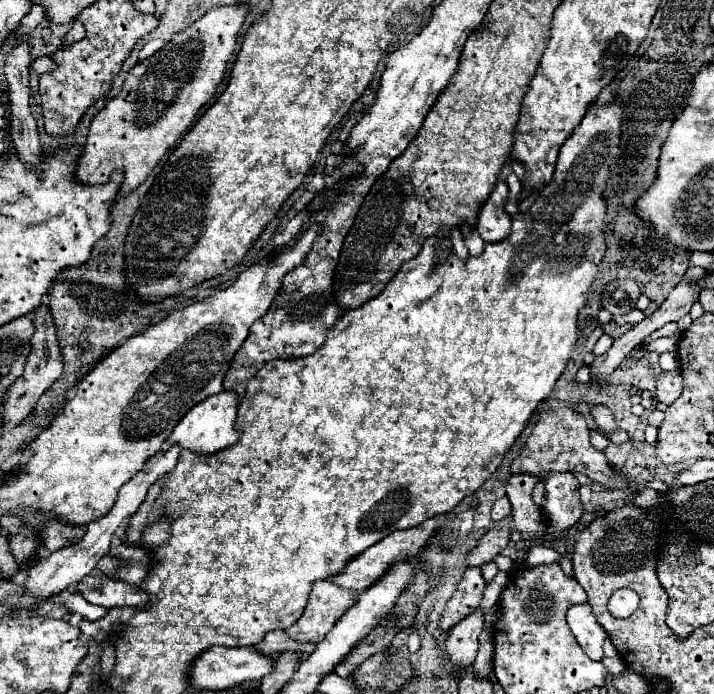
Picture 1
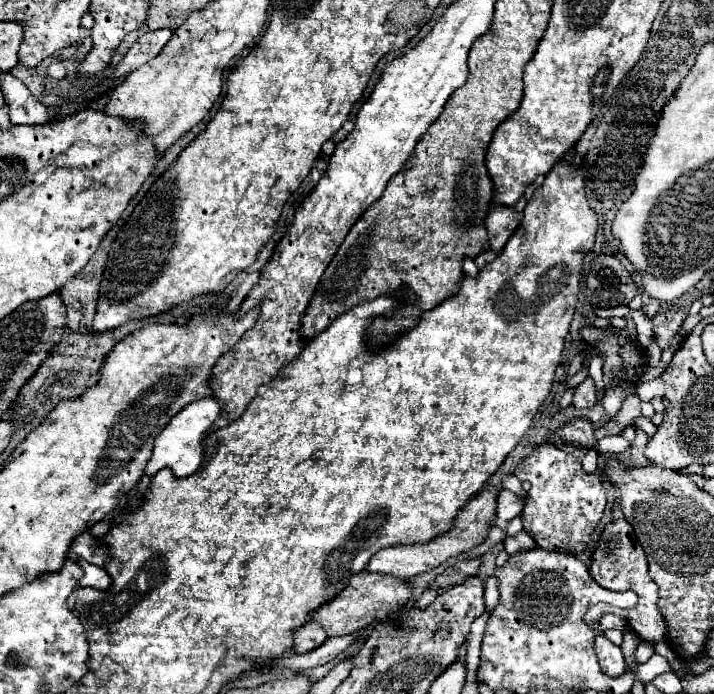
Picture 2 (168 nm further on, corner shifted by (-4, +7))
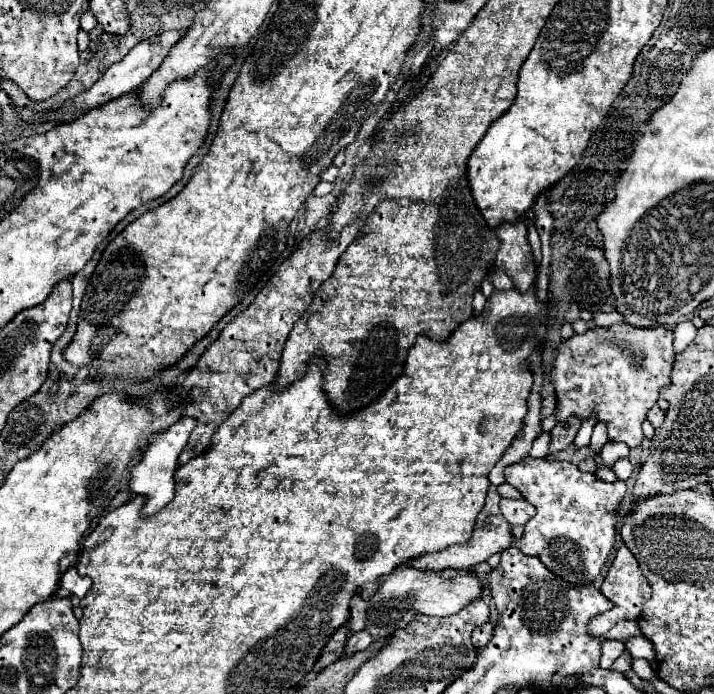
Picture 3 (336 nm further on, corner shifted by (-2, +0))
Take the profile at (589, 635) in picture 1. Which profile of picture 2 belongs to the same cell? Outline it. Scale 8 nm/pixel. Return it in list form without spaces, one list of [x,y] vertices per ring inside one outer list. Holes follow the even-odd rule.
[[[605,634],[595,636],[595,652],[603,672],[609,672],[609,676],[619,676],[625,670],[625,658],[621,648],[609,642]]]

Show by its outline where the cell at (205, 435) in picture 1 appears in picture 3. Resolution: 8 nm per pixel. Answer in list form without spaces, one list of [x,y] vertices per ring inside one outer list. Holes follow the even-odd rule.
[[[183,417],[179,419],[179,423],[173,423],[171,427],[167,427],[165,431],[153,433],[147,439],[147,447],[143,449],[141,461],[131,469],[131,481],[129,481],[129,493],[135,497],[143,497],[143,517],[151,517],[155,515],[159,509],[163,509],[175,495],[175,469],[177,469],[177,457],[183,451],[183,447],[187,445],[189,433],[195,429],[195,421],[191,417]]]

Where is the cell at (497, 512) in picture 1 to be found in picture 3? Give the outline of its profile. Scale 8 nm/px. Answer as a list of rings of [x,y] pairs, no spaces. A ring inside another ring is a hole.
[[[501,499],[501,513],[515,527],[527,523],[535,515],[535,507],[525,499]]]

